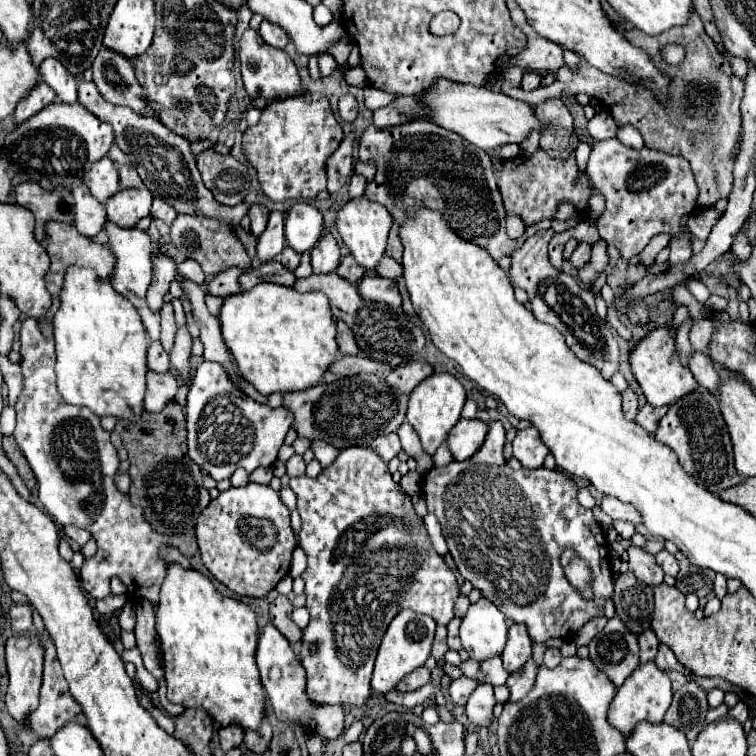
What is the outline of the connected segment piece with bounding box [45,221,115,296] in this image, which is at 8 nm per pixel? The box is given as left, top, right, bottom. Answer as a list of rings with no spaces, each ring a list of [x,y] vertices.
[[[49,221],[45,225],[45,230],[47,230],[45,248],[47,248],[47,254],[51,258],[51,266],[49,266],[47,274],[45,274],[45,284],[47,284],[47,290],[49,290],[51,296],[57,296],[59,294],[61,284],[63,284],[63,276],[65,276],[65,270],[69,266],[75,266],[75,264],[77,266],[91,266],[103,278],[111,276],[111,266],[115,264],[115,258],[111,258],[111,252],[107,252],[107,246],[97,244],[97,242],[89,240],[87,236],[79,234],[73,224]]]

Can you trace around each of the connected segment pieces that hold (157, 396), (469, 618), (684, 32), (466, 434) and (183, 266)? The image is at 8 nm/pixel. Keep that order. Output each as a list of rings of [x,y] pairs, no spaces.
[[[153,370],[147,372],[147,392],[145,392],[145,408],[149,412],[161,412],[167,400],[171,400],[177,392],[179,384],[175,376],[169,372],[155,374]]]
[[[481,598],[469,606],[469,612],[461,620],[461,642],[473,660],[483,662],[503,652],[507,630],[509,622],[503,612],[491,600]]]
[[[691,12],[685,26],[671,28],[663,34],[649,36],[639,30],[619,30],[627,42],[647,52],[647,56],[657,64],[659,62],[659,48],[667,42],[679,42],[685,46],[685,60],[679,64],[679,68],[667,68],[667,64],[657,66],[661,72],[671,76],[671,84],[667,88],[667,102],[659,102],[653,90],[645,88],[643,84],[635,84],[623,78],[605,76],[591,64],[587,64],[581,58],[581,68],[571,70],[569,66],[563,66],[557,72],[557,80],[547,88],[537,88],[533,91],[525,91],[522,88],[514,88],[505,80],[503,93],[512,98],[529,102],[529,104],[541,104],[543,100],[551,96],[561,96],[563,92],[569,94],[587,94],[591,96],[591,80],[597,82],[599,94],[597,98],[609,108],[611,116],[615,118],[617,126],[633,126],[641,132],[645,146],[649,150],[667,152],[673,156],[683,156],[695,174],[695,182],[699,186],[699,208],[713,208],[719,198],[729,198],[733,190],[733,166],[737,158],[737,146],[739,146],[739,132],[741,132],[741,98],[743,98],[743,86],[745,80],[733,74],[733,70],[723,70],[723,60],[715,58],[713,48],[715,42],[707,36],[703,30],[703,22],[697,12]]]
[[[461,418],[449,432],[447,436],[447,446],[453,454],[455,460],[467,460],[471,458],[483,444],[485,440],[485,434],[487,434],[487,424],[473,418],[473,420],[467,420],[467,418]]]
[[[185,260],[185,262],[181,262],[179,266],[179,272],[185,276],[185,278],[191,278],[195,284],[199,284],[199,286],[203,286],[205,282],[207,282],[207,276],[203,274],[203,270],[199,268],[199,264],[195,262],[195,260]]]

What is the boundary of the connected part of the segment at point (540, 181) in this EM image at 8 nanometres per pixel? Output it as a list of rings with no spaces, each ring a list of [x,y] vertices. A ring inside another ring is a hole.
[[[537,148],[537,152],[531,154],[527,160],[521,156],[503,160],[501,170],[497,174],[497,186],[503,196],[505,212],[519,216],[525,226],[533,226],[541,220],[553,220],[561,202],[573,204],[577,212],[585,212],[593,194],[591,180],[587,172],[579,172],[573,150],[567,158],[549,158],[543,148]]]

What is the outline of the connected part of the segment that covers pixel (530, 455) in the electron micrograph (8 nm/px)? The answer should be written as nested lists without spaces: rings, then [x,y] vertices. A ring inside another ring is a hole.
[[[529,426],[525,430],[517,430],[513,440],[513,456],[525,466],[525,468],[539,468],[543,466],[543,460],[547,456],[549,448],[539,436],[539,430],[535,426]]]

